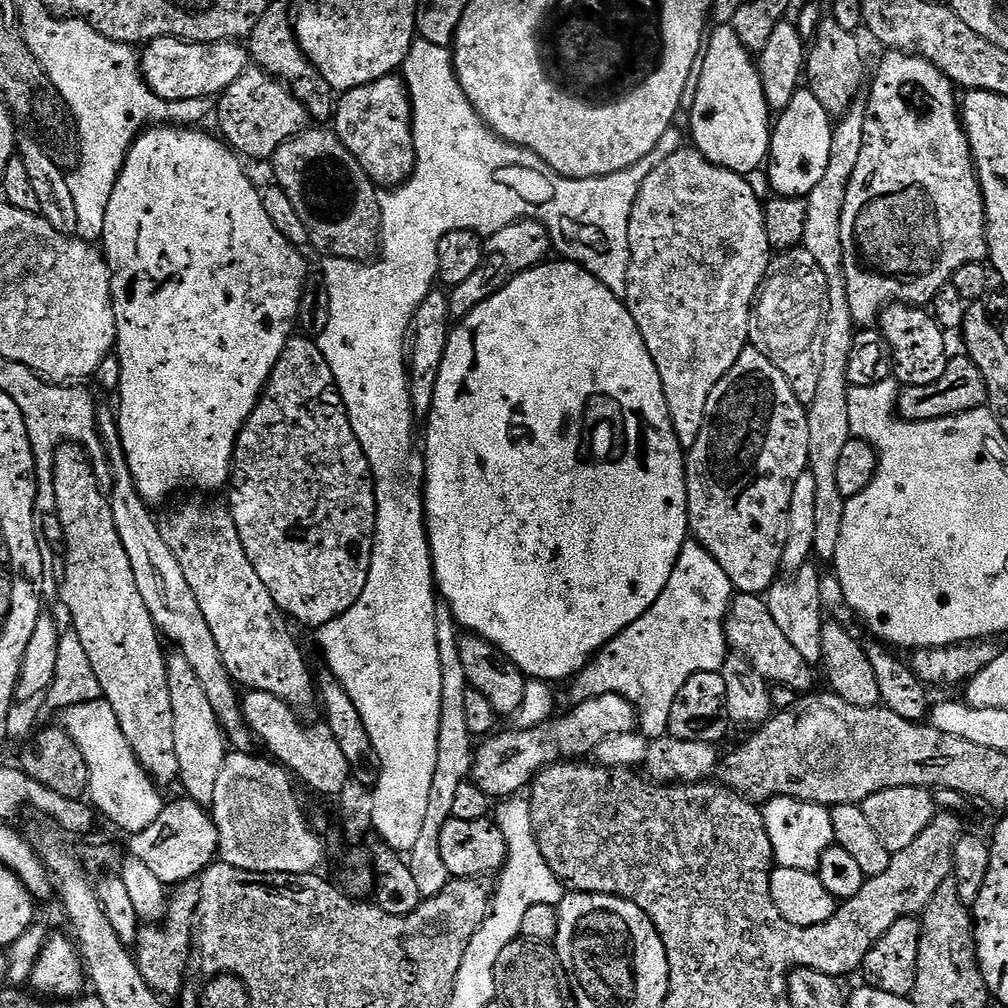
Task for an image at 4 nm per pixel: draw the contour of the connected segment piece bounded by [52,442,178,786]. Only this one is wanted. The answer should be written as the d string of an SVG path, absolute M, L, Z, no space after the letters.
M65 442L52 457L52 482L56 499L54 516L60 519L59 531L64 537L64 585L60 588L60 596L72 619L71 631L75 632L80 645L86 649L86 658L90 658L101 697L110 706L114 718L118 718L118 726L137 762L157 785L175 785L178 764L177 755L174 754L174 710L170 706L166 652L160 649L162 637L156 631L156 623L150 618L150 610L146 610L146 602L142 602L142 594L138 594L138 586L134 586L134 572L130 570L129 559L122 550L122 540L114 530L105 489L100 489L92 473L92 464L80 447L79 443Z

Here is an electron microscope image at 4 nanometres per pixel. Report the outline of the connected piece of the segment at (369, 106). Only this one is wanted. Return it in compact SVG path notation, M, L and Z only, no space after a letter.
M399 75L383 76L366 86L343 93L334 104L334 131L376 186L399 186L416 168L416 147L412 142L412 100L408 97L407 84Z

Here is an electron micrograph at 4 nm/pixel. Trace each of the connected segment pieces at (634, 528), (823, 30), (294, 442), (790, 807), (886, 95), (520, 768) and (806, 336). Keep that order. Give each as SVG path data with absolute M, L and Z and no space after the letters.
M552 258L543 264L533 264L522 274L518 274L509 284L502 286L490 298L486 298L474 310L467 312L459 321L460 324L448 333L446 350L436 375L434 396L428 407L428 429L424 432L424 480L422 479L422 497L424 502L424 519L428 533L428 549L431 552L434 588L439 599L449 604L453 618L465 633L480 636L500 651L502 656L523 672L525 677L534 680L553 682L575 677L595 657L596 653L608 641L614 639L619 632L627 630L635 620L642 618L650 606L662 594L666 582L670 582L670 574L676 565L678 554L685 540L689 539L688 530L688 499L686 498L686 482L684 481L685 453L672 428L672 419L668 416L666 394L662 394L662 378L658 378L658 366L654 366L654 358L650 358L650 350L646 350L646 342L642 342L642 334L630 314L627 303L610 291L605 284L598 282L594 274L590 274L580 264L563 258Z
M834 18L821 19L814 33L814 39L811 41L810 47L806 52L806 87L808 91L814 94L814 98L818 98L818 102L822 102L822 106L828 111L829 117L839 118L844 116L852 105L857 103L856 96L865 91L866 76L864 80L864 56L860 53L860 44L853 32L846 30Z
M289 338L274 370L268 375L268 383L265 384L260 398L256 402L256 409L250 414L248 421L242 426L242 430L236 436L236 445L232 454L232 471L228 477L226 493L228 501L226 507L228 513L234 518L234 526L238 530L238 538L242 542L242 550L246 550L246 558L254 566L258 578L270 592L270 598L285 617L297 620L300 624L312 630L320 629L323 624L329 624L334 618L338 618L362 594L368 577L368 567L372 557L372 535L376 529L376 482L372 479L372 471L368 465L366 454L354 438L354 430L348 421L348 412L340 393L336 390L336 379L326 362L326 358L320 352L319 343L312 338Z
M775 796L763 805L764 835L768 838L768 847L773 861L781 868L815 869L820 855L833 843L832 817L829 809L823 804L808 804L804 800L792 800L788 796Z
M888 50L883 53L885 56L881 58L880 65L876 68L876 77L871 77L870 87L866 92L866 103L868 109L866 110L866 118L864 119L864 141L862 142L862 155L858 158L858 167L854 170L854 174L850 178L850 186L846 190L846 206L842 210L842 258L844 259L844 281L846 282L846 298L850 302L850 314L853 321L860 326L868 326L868 324L879 317L882 309L889 304L911 304L913 306L926 306L931 303L931 300L942 288L944 284L951 281L952 275L962 266L968 263L981 263L988 255L988 237L986 235L986 225L984 222L984 195L980 192L980 178L976 174L976 162L972 158L972 147L968 141L968 136L964 132L964 125L962 123L962 112L958 107L957 89L954 87L950 77L947 76L938 66L934 66L930 61L924 59L919 54L909 54L907 52L897 52L895 50Z
M602 694L580 704L572 704L565 716L557 715L536 728L522 728L493 734L472 753L471 783L485 792L489 798L512 798L515 792L523 793L543 768L551 764L572 762L587 757L598 742L614 738L614 734L626 734L638 724L638 713L628 700L616 694Z
M802 246L771 257L758 299L752 306L748 341L782 370L786 382L801 398L811 397L821 373L824 321L828 311L828 283L822 268Z

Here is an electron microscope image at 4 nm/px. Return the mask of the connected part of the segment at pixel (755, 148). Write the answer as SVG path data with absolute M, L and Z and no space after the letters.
M731 23L713 27L703 49L705 61L697 97L690 111L692 140L697 152L731 172L745 174L767 161L770 147L770 109L753 53L742 46Z

